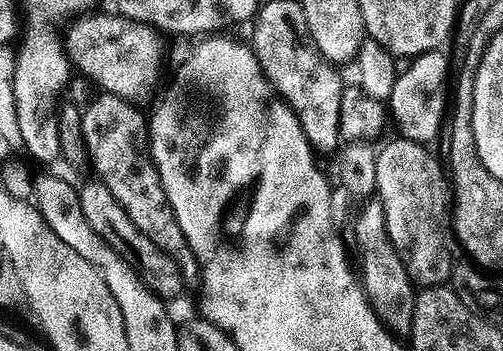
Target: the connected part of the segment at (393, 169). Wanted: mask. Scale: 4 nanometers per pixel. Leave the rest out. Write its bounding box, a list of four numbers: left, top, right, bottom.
[375,136,455,288]

